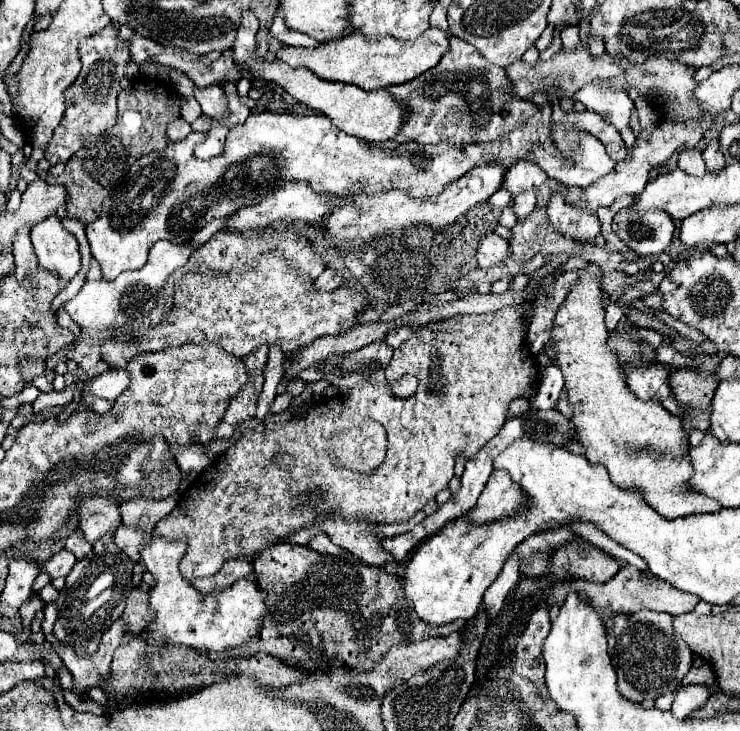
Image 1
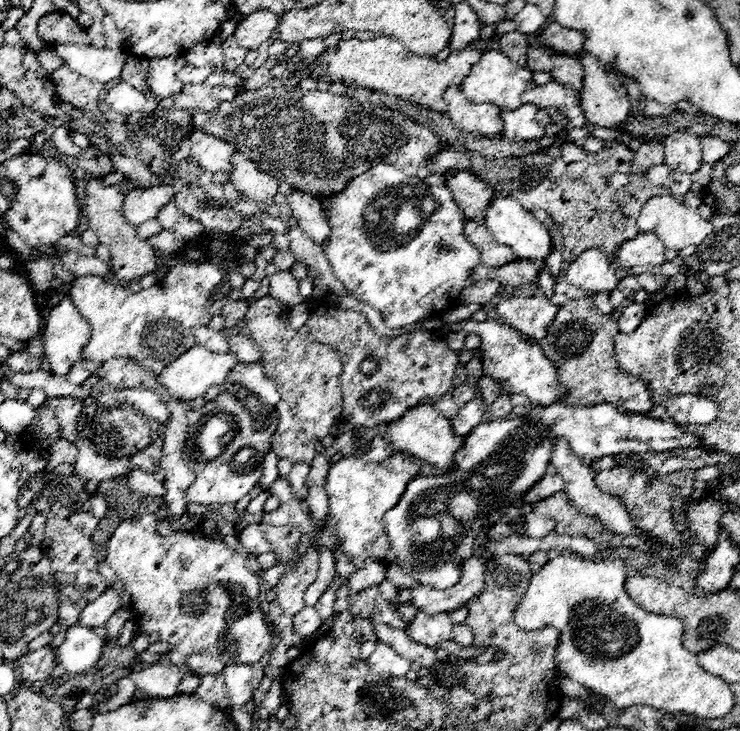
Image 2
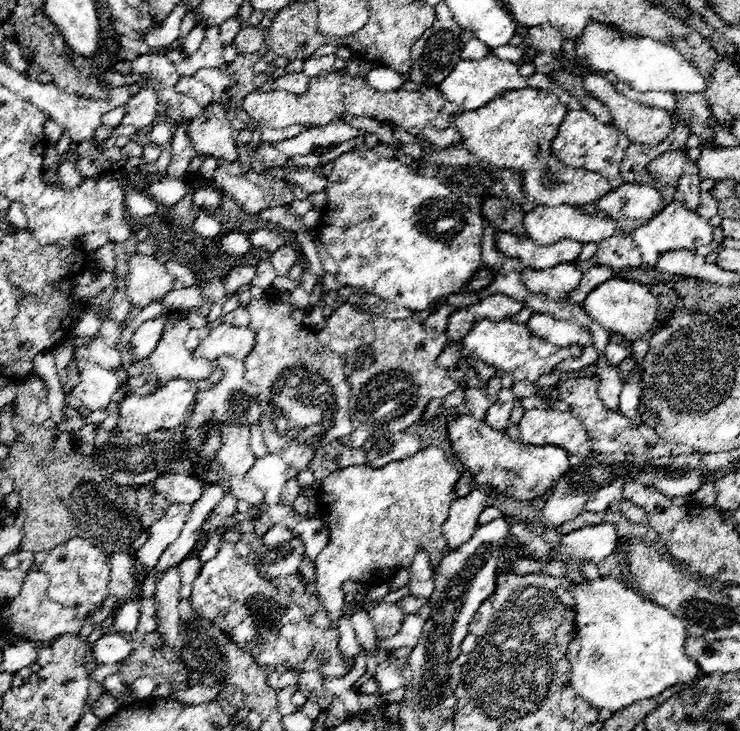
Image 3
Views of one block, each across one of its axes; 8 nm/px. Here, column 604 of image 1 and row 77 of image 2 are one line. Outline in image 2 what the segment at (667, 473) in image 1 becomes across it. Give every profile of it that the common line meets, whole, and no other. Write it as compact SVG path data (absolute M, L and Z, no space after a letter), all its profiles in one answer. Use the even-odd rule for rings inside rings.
M378 36L368 42L352 38L346 42L340 42L336 52L324 50L320 54L320 62L318 62L320 66L312 64L310 72L312 72L312 76L318 76L318 74L326 76L326 80L330 84L350 80L350 82L356 82L358 86L406 98L412 104L422 104L436 112L446 112L446 102L442 98L446 86L462 84L462 80L472 72L474 64L480 62L480 56L482 56L482 52L474 50L470 46L466 50L450 54L446 60L438 62L430 56L410 54L408 50L404 50L400 40L390 38L390 36Z

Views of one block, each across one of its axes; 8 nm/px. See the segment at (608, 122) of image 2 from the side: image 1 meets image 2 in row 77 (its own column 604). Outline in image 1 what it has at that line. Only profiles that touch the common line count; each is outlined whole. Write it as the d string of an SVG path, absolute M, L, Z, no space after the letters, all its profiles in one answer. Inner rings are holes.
M622 566L618 570L618 574L604 582L604 584L594 584L594 582L588 582L588 580L574 580L574 582L562 582L562 584L556 584L552 586L550 590L546 590L546 606L550 604L562 604L566 592L572 588L574 584L574 590L578 590L578 594L590 602L602 616L606 614L618 614L618 612L626 612L626 614L632 614L632 612L638 612L638 610L654 610L654 612L666 612L670 616L680 616L680 614L686 614L686 612L692 612L694 606L698 604L698 598L696 596L690 596L690 594L684 594L684 592L678 592L674 586L666 584L664 580L646 580L642 578L640 570L636 570L634 566Z

